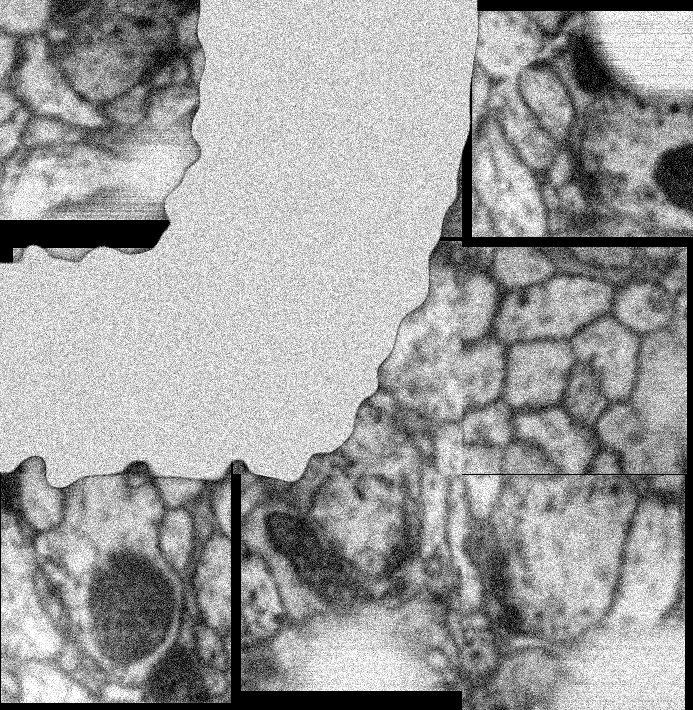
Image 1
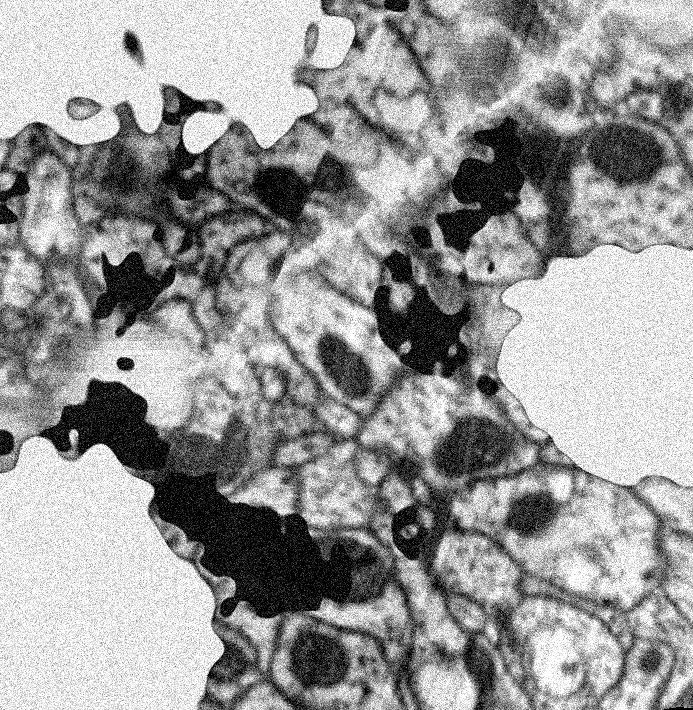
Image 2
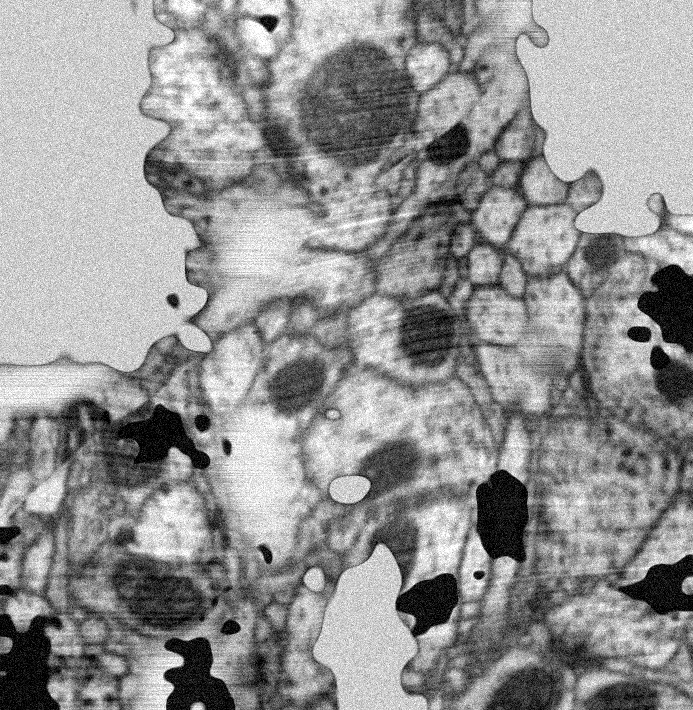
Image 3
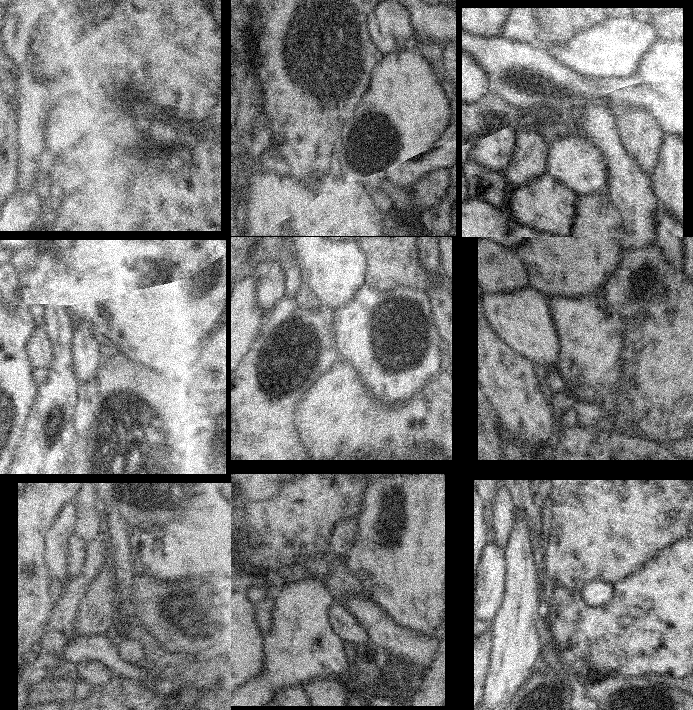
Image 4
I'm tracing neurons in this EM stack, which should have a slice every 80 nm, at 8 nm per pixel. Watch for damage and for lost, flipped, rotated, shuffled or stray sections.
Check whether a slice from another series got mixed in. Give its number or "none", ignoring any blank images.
2

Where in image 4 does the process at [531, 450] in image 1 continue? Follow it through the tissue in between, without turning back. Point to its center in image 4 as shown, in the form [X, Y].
[600, 234]

